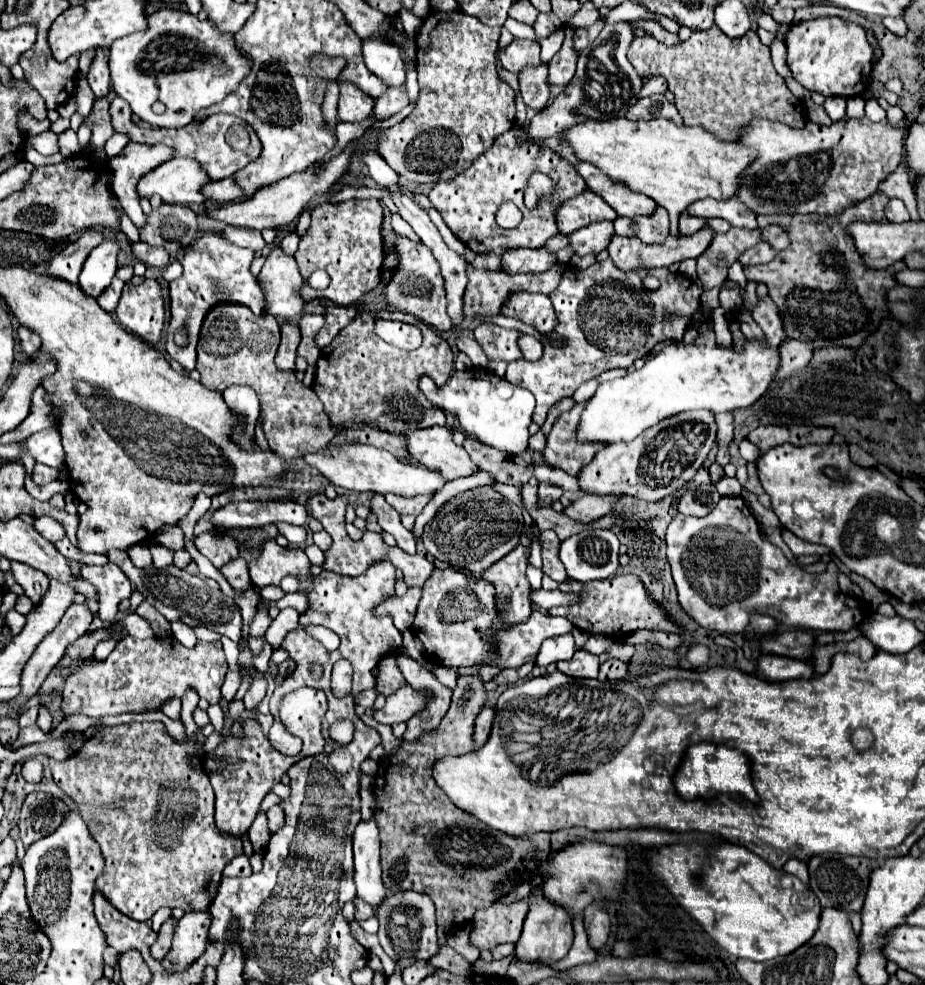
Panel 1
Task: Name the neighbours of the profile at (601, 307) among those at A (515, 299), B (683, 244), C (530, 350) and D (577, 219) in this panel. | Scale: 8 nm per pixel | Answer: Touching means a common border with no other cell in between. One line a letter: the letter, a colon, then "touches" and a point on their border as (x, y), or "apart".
A: touches (555, 315)
B: touches (624, 269)
C: touches (537, 358)
D: apart

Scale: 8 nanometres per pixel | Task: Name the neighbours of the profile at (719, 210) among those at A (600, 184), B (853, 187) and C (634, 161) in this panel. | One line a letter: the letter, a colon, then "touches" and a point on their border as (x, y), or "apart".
A: apart
B: touches (747, 205)
C: touches (713, 199)

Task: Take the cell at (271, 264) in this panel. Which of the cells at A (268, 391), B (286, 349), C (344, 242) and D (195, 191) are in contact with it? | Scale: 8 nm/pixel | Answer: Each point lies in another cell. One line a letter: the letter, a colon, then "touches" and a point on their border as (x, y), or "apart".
A: touches (272, 315)
B: touches (288, 320)
C: touches (301, 277)
D: apart

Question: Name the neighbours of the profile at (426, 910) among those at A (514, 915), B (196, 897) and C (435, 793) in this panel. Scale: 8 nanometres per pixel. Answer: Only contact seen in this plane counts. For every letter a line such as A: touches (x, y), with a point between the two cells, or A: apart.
A: apart
B: apart
C: touches (426, 896)

